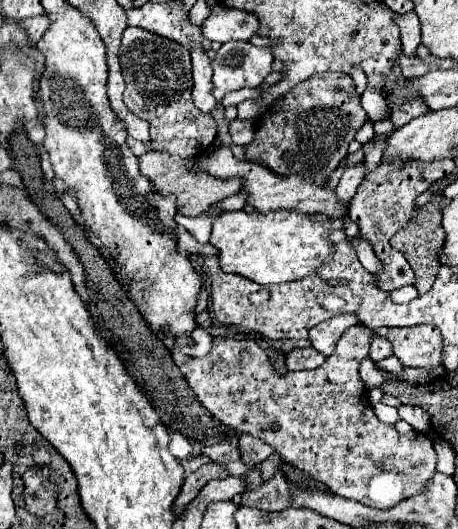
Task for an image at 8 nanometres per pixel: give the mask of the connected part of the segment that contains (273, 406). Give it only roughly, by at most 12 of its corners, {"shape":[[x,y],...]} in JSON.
{"shape":[[352,326],[316,370],[214,338],[186,382],[236,434],[388,510],[436,472],[376,418]]}

